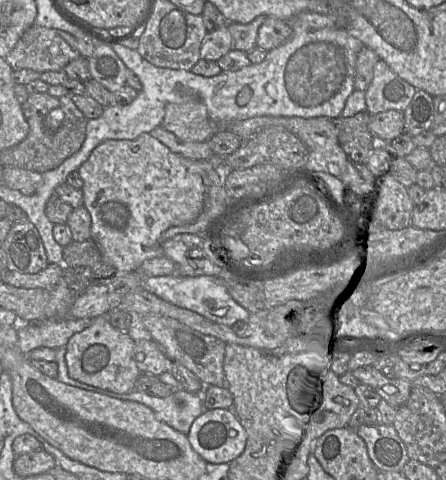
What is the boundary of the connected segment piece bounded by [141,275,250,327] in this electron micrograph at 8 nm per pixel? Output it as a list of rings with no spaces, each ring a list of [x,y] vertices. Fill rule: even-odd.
[[[155,276],[143,278],[141,287],[172,305],[195,312],[218,324],[231,327],[237,321],[246,322],[250,316],[250,313],[230,296],[222,281],[212,276]]]

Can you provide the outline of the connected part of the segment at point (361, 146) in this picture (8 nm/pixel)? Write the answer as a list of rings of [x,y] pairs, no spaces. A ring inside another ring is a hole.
[[[363,111],[351,117],[332,119],[340,146],[349,159],[365,164],[370,151],[377,145],[368,129],[370,113]]]

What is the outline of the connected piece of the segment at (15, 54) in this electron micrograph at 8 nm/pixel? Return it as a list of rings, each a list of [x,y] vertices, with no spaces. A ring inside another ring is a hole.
[[[31,26],[21,36],[15,47],[5,57],[14,71],[31,69],[38,73],[62,71],[71,61],[82,57],[77,49],[77,40],[70,33],[43,26]]]

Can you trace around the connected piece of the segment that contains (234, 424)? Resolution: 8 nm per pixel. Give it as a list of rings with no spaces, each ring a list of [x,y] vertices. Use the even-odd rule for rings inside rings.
[[[232,409],[205,410],[186,435],[192,449],[207,463],[230,463],[246,445],[246,432]]]

